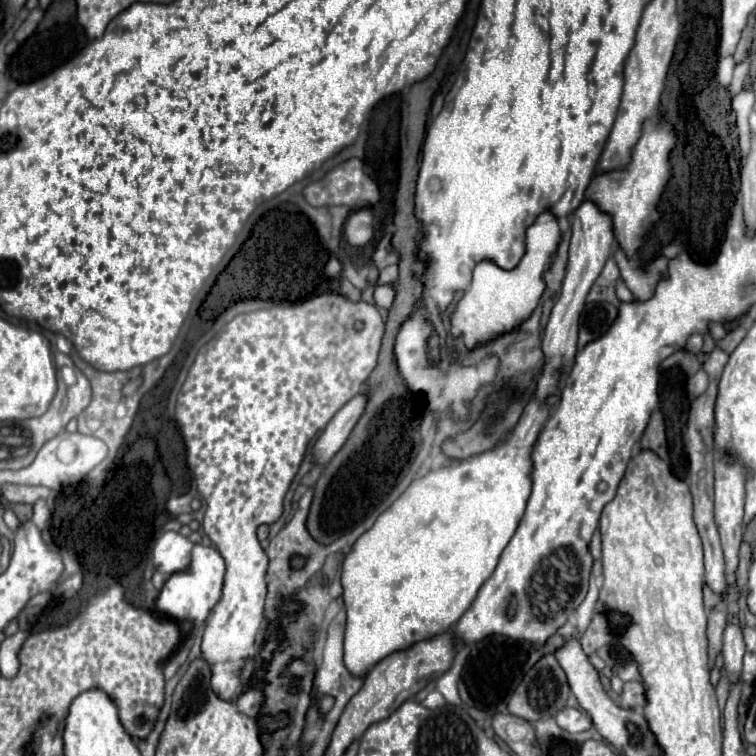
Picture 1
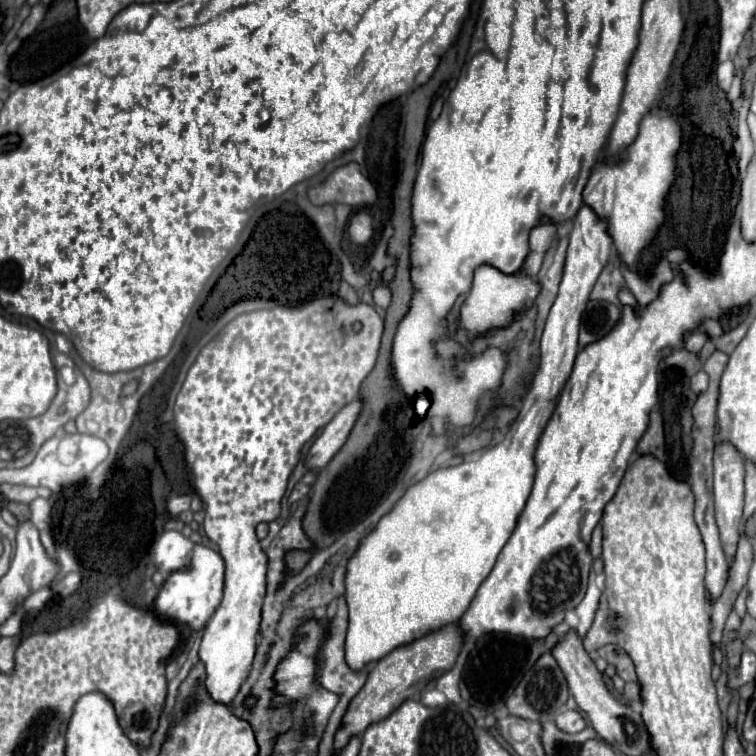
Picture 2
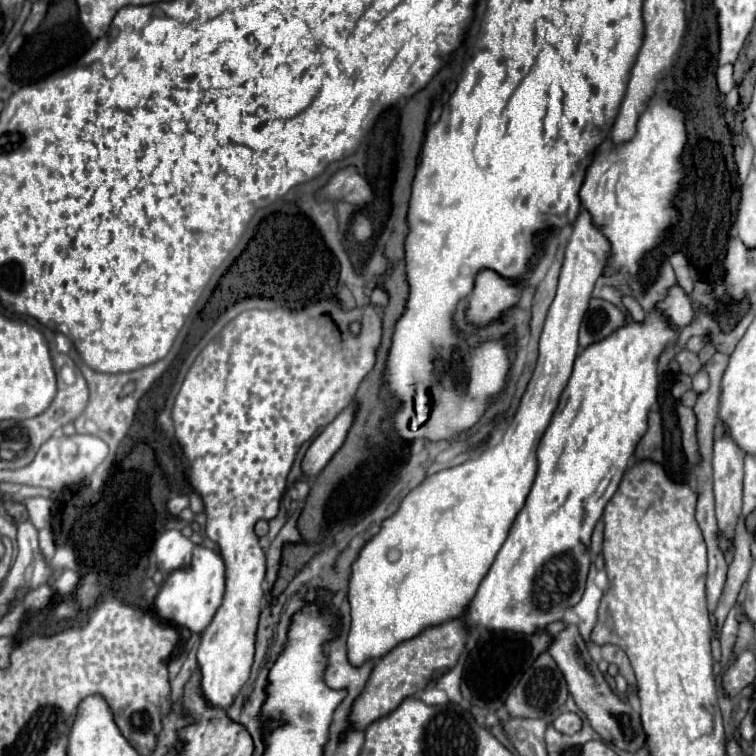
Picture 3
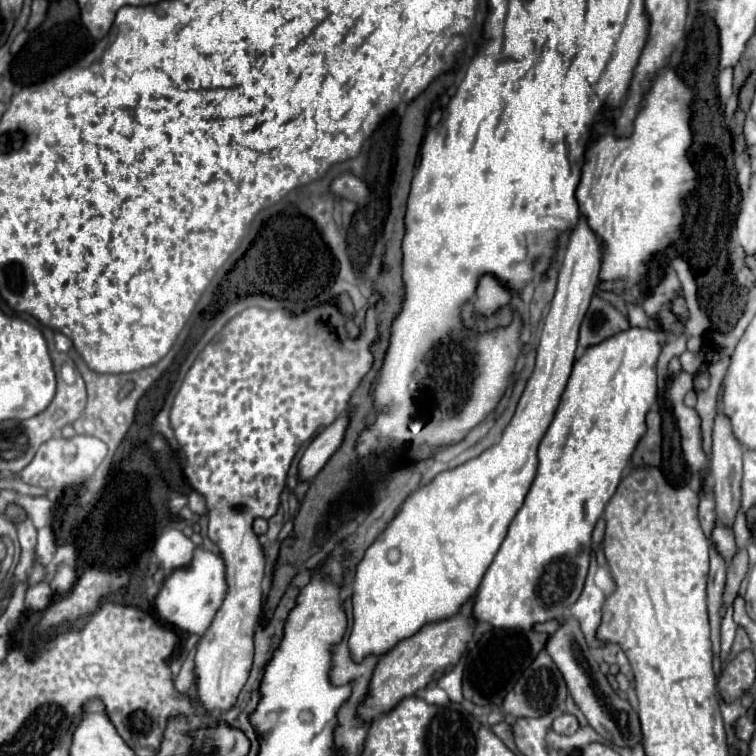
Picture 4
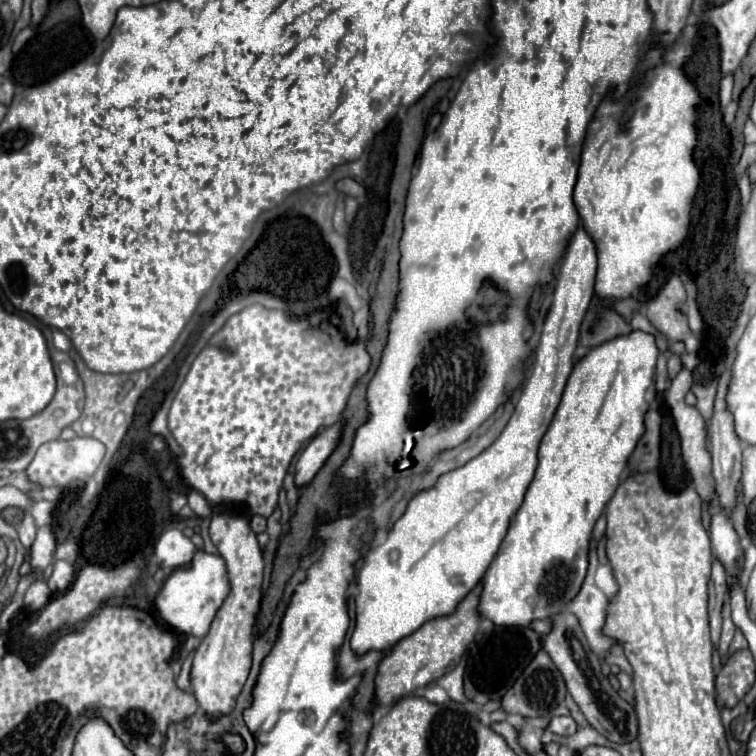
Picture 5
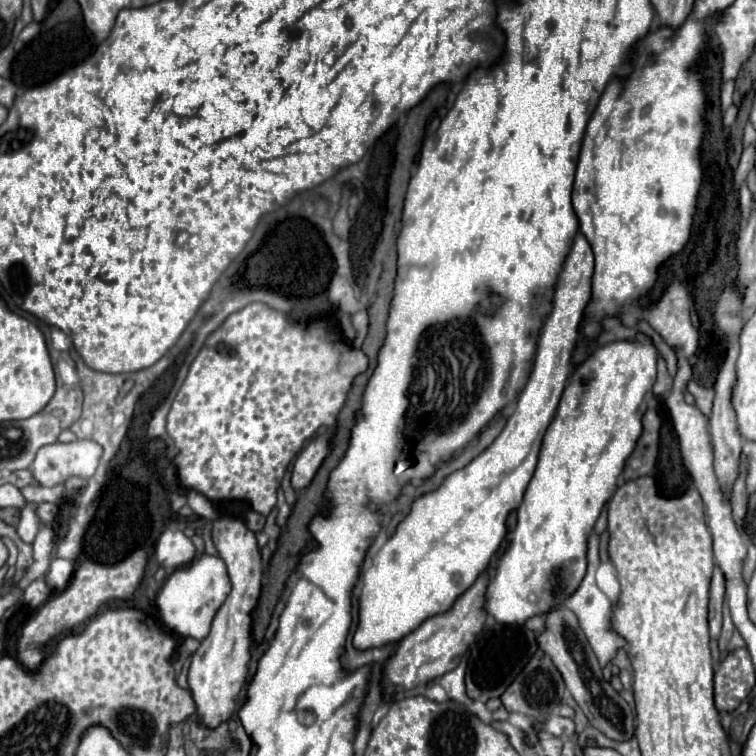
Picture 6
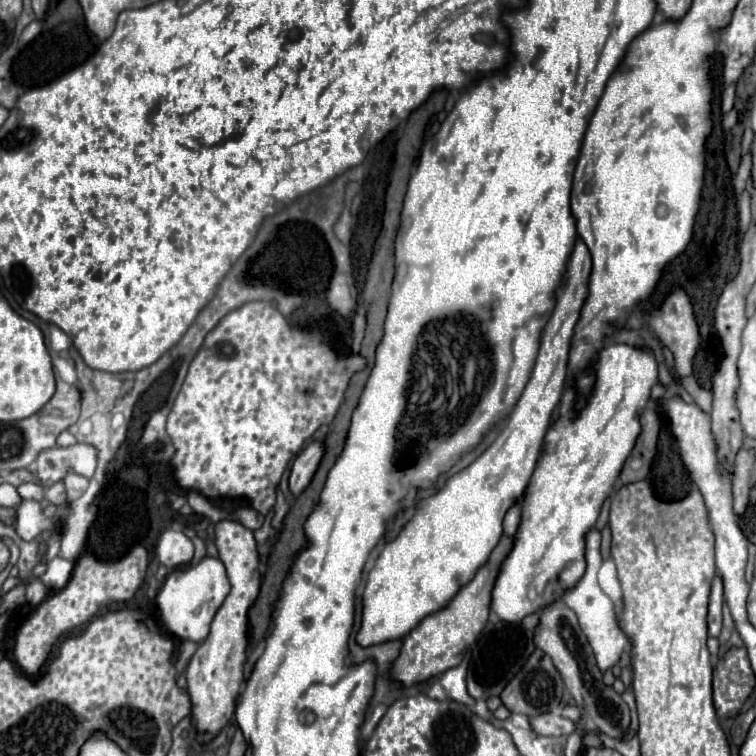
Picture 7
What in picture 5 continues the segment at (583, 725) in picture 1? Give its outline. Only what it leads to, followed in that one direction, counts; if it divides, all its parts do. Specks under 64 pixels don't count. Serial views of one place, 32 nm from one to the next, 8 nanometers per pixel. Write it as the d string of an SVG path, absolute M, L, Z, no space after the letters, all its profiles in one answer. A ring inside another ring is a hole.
M552 716L546 730L556 736L572 736L576 732L576 722L572 716Z

